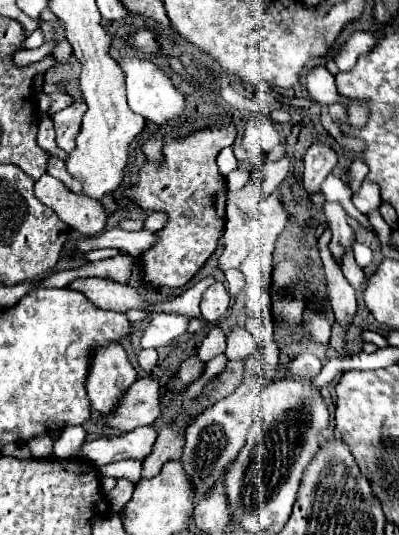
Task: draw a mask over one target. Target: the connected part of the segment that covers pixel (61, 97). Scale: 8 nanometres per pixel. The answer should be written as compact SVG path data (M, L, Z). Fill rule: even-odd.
M54 92L54 94L50 94L50 112L48 112L48 116L52 118L58 110L64 110L66 106L70 106L72 104L72 98L68 96L68 94L64 94L64 92Z

